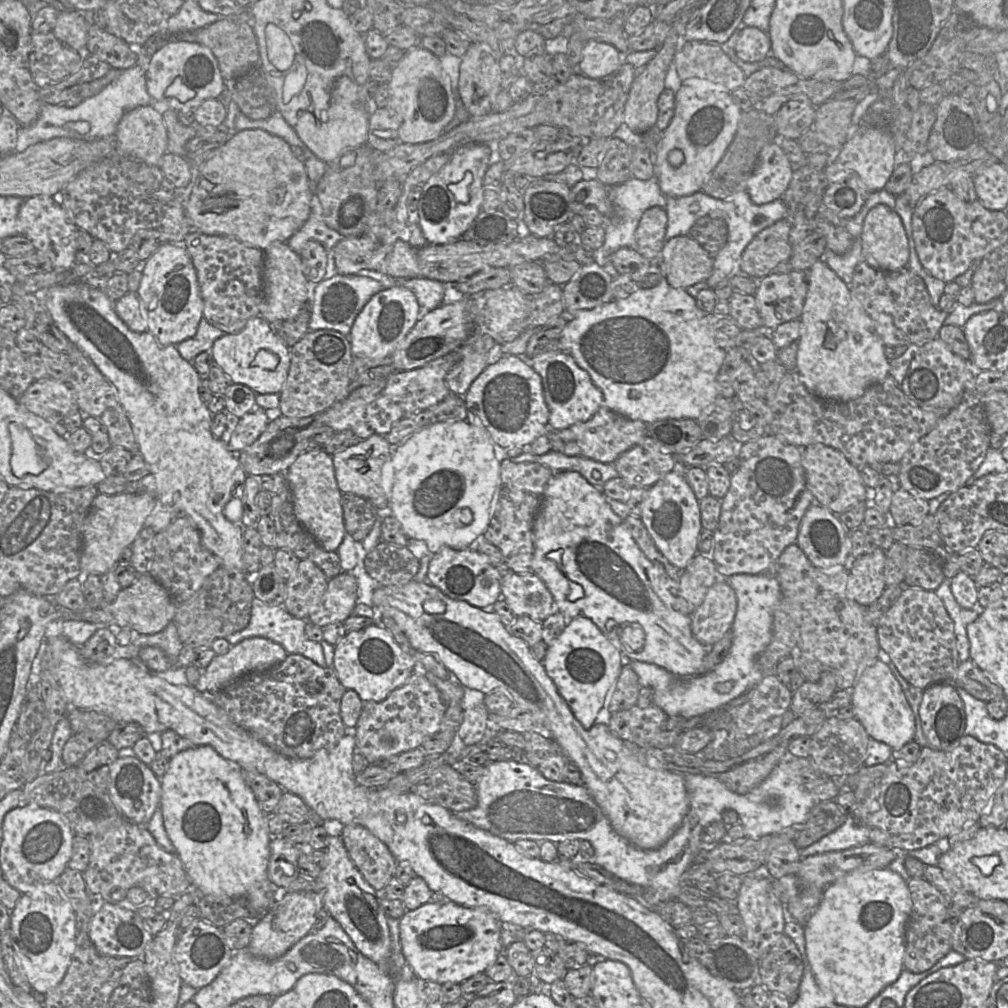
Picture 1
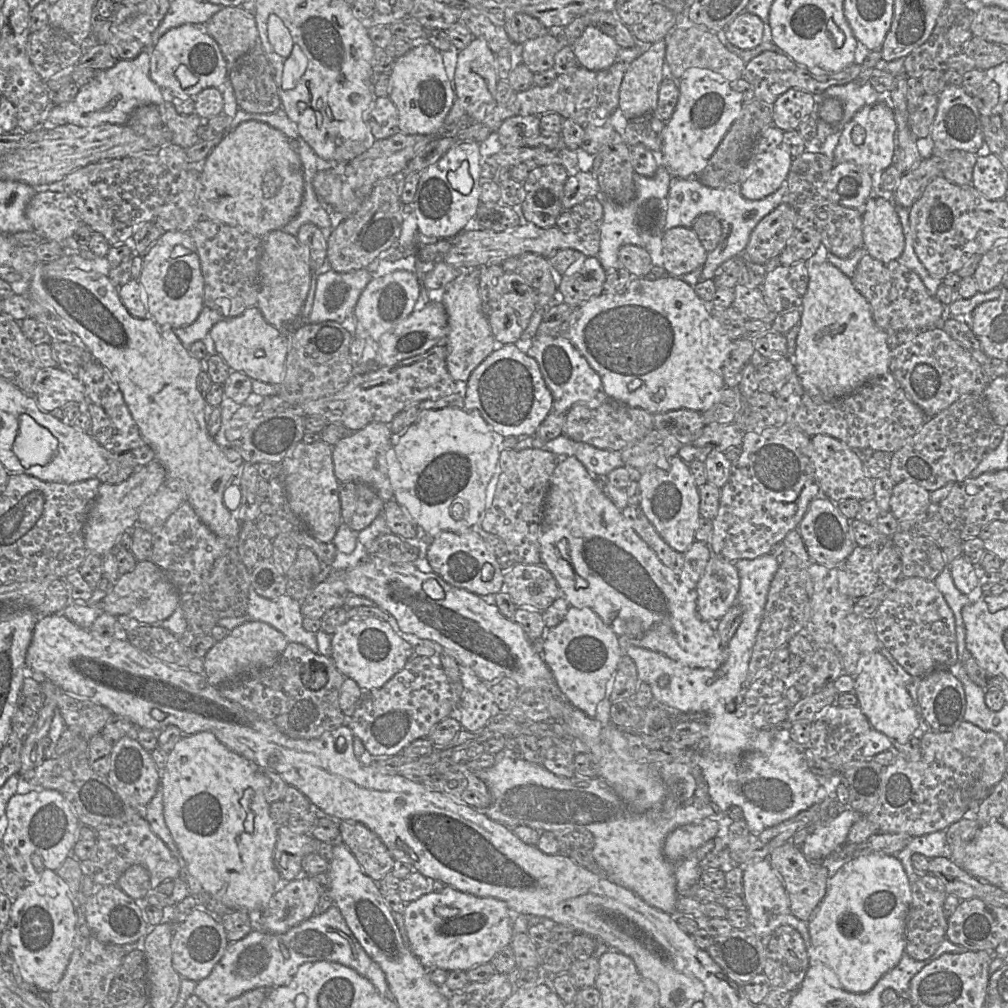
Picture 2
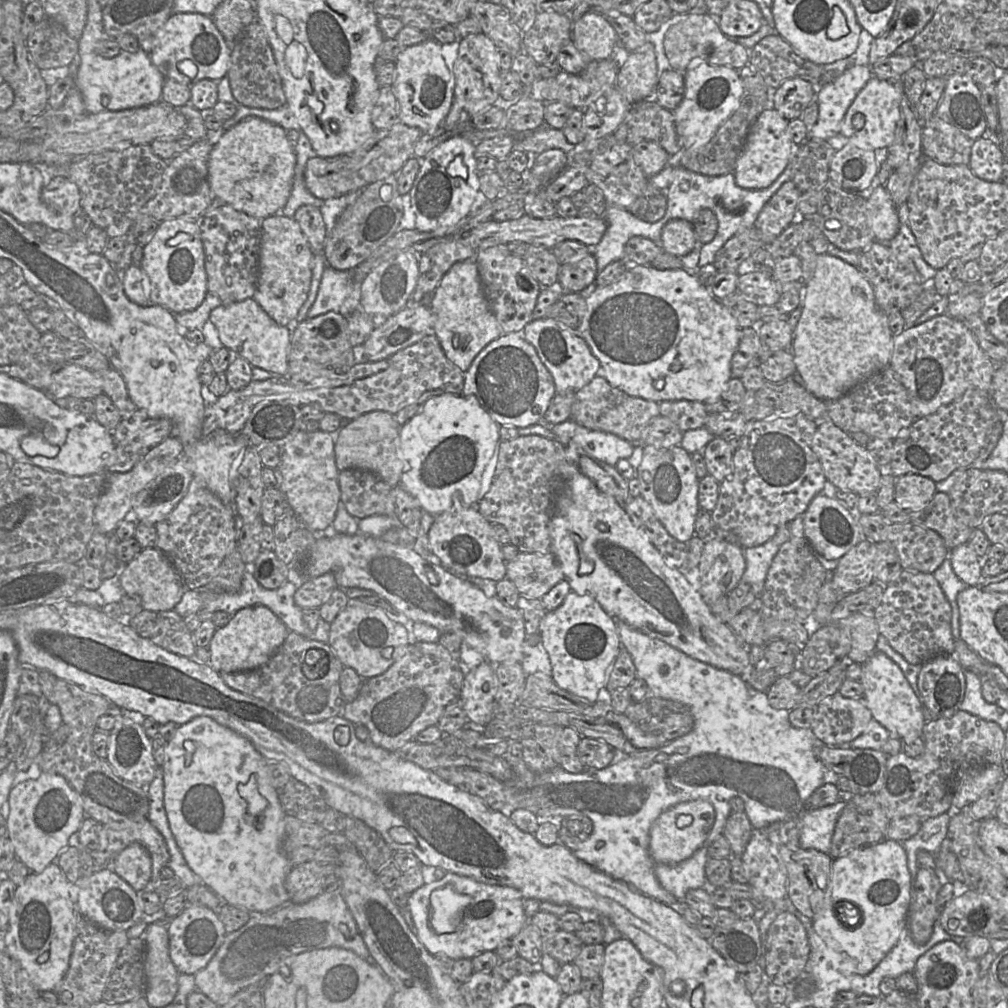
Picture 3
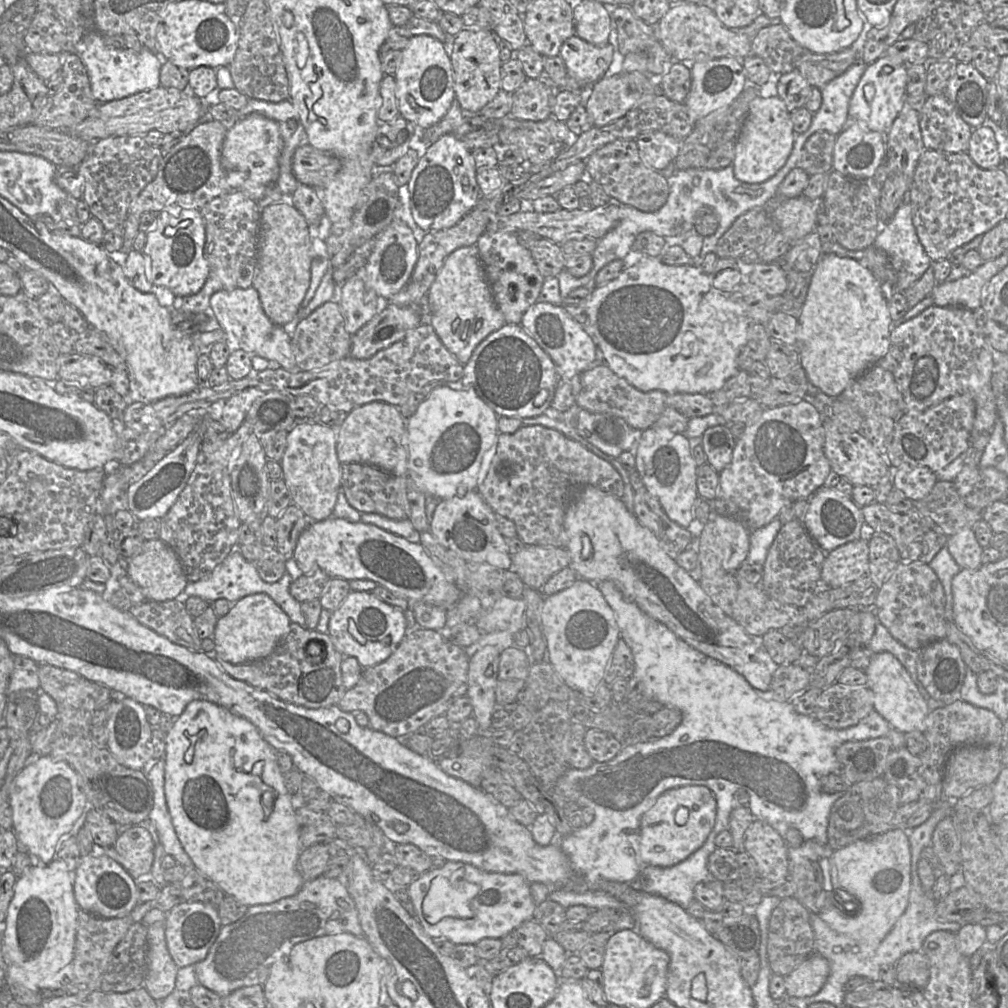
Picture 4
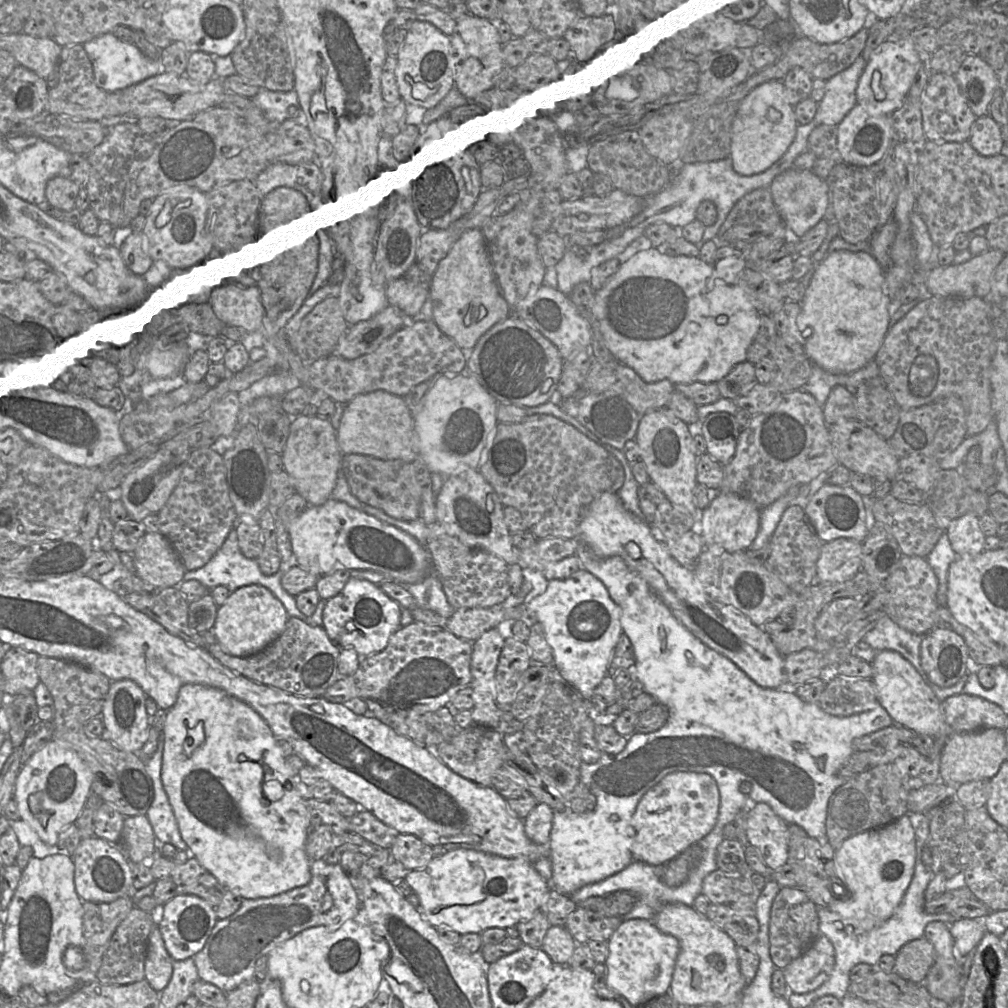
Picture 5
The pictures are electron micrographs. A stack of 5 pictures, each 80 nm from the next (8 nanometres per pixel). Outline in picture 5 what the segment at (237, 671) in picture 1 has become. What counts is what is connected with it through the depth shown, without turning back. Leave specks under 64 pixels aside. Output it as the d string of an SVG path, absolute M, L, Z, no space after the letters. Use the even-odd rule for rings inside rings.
M252 584L231 592L225 603L218 607L213 630L225 653L246 657L259 653L276 640L285 630L288 618L284 605L270 590Z

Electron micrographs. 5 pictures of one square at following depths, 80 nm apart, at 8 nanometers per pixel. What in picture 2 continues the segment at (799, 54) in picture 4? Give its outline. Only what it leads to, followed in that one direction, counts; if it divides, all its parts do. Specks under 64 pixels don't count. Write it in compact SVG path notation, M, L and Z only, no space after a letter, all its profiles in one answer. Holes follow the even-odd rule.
M767 50L746 64L743 78L753 86L757 99L774 105L776 100L789 89L805 90L817 98L821 97L829 88L830 79L837 79L838 85L842 85L855 81L861 72L862 65L858 65L856 62L840 72L830 72L821 67L807 68L783 52Z

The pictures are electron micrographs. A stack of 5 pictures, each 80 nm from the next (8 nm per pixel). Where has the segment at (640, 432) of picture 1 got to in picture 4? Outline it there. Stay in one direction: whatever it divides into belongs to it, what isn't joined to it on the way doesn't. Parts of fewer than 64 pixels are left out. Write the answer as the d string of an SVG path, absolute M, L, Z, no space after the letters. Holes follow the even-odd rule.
M596 361L581 376L581 389L576 404L591 413L622 418L635 430L644 431L652 427L665 408L667 393L661 390L641 391L616 375L605 362Z

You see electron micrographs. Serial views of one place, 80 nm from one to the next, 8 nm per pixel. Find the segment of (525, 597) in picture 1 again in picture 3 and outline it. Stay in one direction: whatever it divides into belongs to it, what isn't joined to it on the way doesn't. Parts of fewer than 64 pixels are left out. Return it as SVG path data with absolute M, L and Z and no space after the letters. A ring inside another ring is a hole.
M519 552L506 564L506 568L507 577L515 584L519 594L529 599L541 599L565 578L552 552Z

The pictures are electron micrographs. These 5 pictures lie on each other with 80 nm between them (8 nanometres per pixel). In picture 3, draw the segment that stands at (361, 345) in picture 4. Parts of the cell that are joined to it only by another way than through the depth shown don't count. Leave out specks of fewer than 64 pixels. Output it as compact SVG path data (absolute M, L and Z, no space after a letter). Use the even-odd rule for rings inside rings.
M406 306L374 329L363 343L364 360L384 360L427 335L435 334L434 315L428 306Z

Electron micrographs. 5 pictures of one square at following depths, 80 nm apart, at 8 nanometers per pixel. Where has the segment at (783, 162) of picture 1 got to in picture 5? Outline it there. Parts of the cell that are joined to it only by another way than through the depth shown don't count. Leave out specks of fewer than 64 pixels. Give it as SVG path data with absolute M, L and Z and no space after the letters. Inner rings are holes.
M771 80L755 87L740 102L731 126L730 158L736 173L752 176L778 161L792 143L798 124L786 98L782 80Z

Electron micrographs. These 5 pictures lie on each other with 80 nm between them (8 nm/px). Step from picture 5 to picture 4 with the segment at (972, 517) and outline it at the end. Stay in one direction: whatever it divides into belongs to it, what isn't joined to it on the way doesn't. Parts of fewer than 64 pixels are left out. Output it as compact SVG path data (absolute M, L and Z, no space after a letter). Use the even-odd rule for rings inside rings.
M964 527L948 537L947 547L961 569L976 570L983 565L983 548L977 542L972 527Z

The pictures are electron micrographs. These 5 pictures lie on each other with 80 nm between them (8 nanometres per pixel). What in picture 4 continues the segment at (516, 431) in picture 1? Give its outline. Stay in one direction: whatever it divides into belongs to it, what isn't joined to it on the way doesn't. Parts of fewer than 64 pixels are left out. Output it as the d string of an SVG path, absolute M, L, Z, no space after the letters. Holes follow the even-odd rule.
M505 323L474 349L469 361L464 365L461 381L464 387L472 387L497 416L524 419L543 414L551 405L558 385L558 374L549 355L526 333L521 324Z

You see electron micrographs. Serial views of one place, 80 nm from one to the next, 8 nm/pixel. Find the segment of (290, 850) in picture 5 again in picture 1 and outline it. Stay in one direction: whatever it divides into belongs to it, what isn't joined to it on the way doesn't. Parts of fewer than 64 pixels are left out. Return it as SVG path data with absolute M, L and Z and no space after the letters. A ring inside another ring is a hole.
M195 746L169 760L161 780L159 807L166 833L176 849L193 886L203 895L241 898L255 909L272 906L277 887L268 878L270 843L268 817L261 811L251 788L242 776L241 767L223 758L209 746Z

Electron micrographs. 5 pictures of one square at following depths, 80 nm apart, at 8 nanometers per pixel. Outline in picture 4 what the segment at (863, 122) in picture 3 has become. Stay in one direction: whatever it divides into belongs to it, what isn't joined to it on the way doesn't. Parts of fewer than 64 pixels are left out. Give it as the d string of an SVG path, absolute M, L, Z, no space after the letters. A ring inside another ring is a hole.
M887 54L867 65L848 107L848 119L865 121L867 128L871 131L880 132L886 136L894 120L898 116L906 99L906 87L908 83L908 68L903 64L893 62ZM872 84L875 94L871 101L867 101L864 95L865 86Z

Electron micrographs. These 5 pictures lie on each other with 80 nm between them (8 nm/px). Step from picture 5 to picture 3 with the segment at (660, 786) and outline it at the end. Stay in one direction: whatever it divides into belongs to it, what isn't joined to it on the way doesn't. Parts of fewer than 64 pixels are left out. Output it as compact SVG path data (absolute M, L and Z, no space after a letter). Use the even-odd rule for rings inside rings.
M706 800L681 802L662 812L649 832L649 852L655 864L676 865L704 846L716 819L713 805Z

